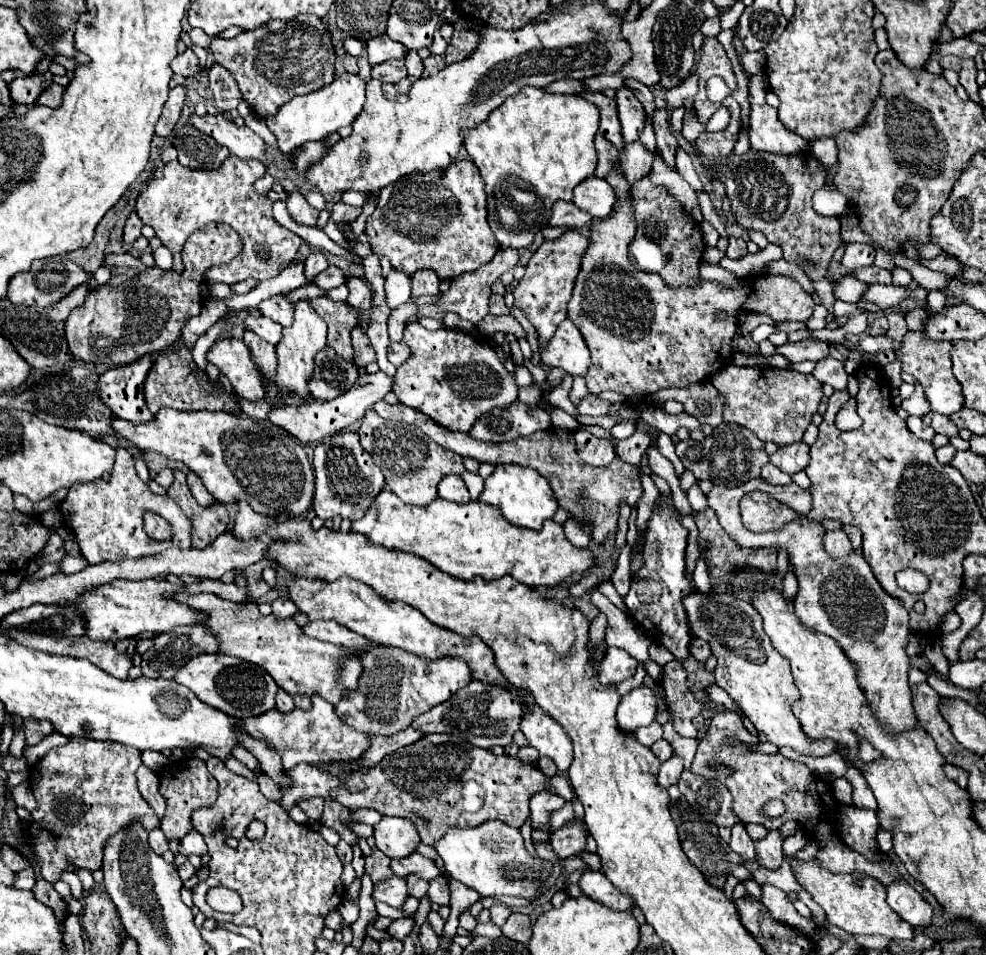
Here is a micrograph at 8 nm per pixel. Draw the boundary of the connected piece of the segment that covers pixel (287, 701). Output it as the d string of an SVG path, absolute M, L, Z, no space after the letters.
M279 690L279 692L277 692L277 710L279 710L279 712L291 712L293 708L295 708L293 698L291 698L285 690Z

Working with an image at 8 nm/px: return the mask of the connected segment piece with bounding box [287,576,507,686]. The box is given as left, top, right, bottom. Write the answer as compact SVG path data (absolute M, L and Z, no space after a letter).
M289 576L287 588L291 600L311 620L335 620L349 630L367 636L369 640L381 642L385 646L397 646L425 660L437 660L443 656L463 658L473 670L473 680L493 682L499 686L507 684L505 676L501 676L499 668L495 666L493 652L479 638L461 638L461 634L453 634L441 626L433 626L433 622L421 616L419 610L413 610L413 606L405 602L385 602L385 598L381 598L363 582L357 582L353 578L339 578L337 582L309 582L307 578Z

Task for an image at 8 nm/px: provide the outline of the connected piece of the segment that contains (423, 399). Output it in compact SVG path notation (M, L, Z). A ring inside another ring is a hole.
M419 322L407 324L403 340L411 348L411 356L405 364L397 368L393 392L401 404L421 410L439 426L445 426L447 430L453 430L453 432L469 432L473 422L481 414L489 412L491 408L505 408L513 402L513 392L517 392L517 384L509 376L509 372L505 370L505 366L501 364L501 360L497 358L495 350L489 346L487 340L477 340L469 334L463 334L459 330L449 330L449 328L431 332L423 328Z

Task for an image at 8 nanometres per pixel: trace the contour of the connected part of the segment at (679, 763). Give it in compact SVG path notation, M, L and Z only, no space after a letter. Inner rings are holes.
M673 754L667 762L661 764L661 770L659 770L659 782L661 782L661 786L663 788L673 786L679 780L681 772L683 772L683 760L677 754Z

